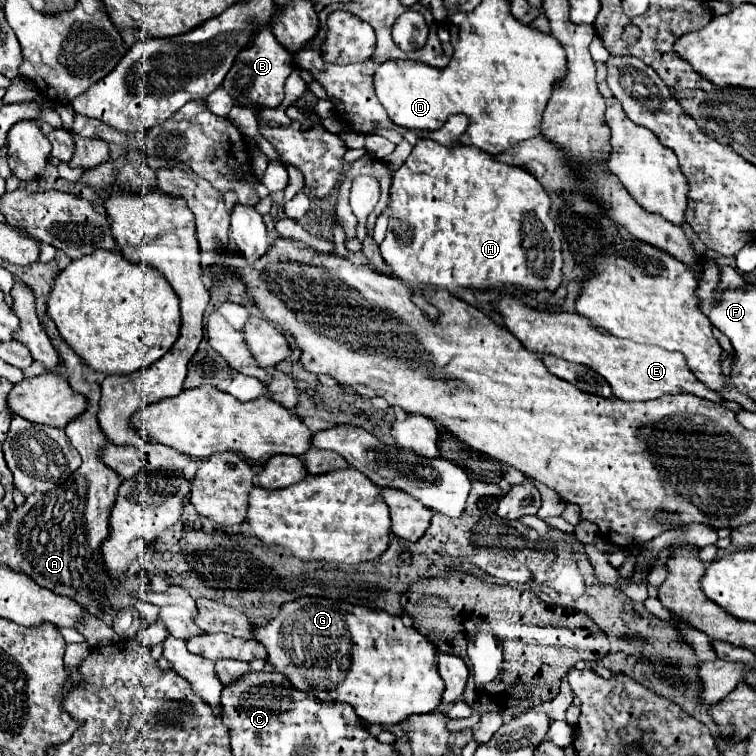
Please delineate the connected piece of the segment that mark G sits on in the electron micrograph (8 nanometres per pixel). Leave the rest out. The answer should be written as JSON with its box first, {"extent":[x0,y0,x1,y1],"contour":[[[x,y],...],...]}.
{"extent":[252,598,444,724],"contour":[[[302,598],[286,604],[280,616],[264,626],[252,628],[254,640],[260,642],[268,658],[266,662],[282,672],[296,690],[314,694],[322,702],[346,702],[354,708],[360,720],[368,724],[396,724],[410,714],[426,714],[438,708],[444,682],[436,666],[436,648],[414,626],[406,626],[400,616],[390,616],[384,610],[354,606],[330,598]]]}

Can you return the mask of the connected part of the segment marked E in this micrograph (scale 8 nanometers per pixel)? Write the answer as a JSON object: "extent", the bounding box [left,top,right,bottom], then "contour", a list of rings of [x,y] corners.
{"extent":[494,294,722,402],"contour":[[[504,294],[494,300],[494,310],[502,316],[506,328],[528,350],[538,354],[556,354],[568,362],[590,366],[600,376],[604,376],[604,380],[612,386],[614,396],[620,400],[654,400],[668,392],[690,392],[712,402],[722,400],[718,392],[706,388],[702,382],[696,382],[696,376],[688,370],[682,354],[662,350],[660,346],[648,346],[626,338],[616,338],[606,330],[600,330],[600,326],[596,326],[590,318],[574,312],[548,312],[530,308],[512,294]]]}

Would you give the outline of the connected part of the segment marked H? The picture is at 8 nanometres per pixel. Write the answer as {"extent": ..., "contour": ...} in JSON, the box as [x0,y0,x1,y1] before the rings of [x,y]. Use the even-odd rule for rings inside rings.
{"extent":[380,138,562,318],"contour":[[[418,138],[418,142],[414,144],[410,156],[406,158],[406,162],[394,172],[392,176],[392,186],[390,186],[390,196],[392,196],[392,204],[390,204],[390,224],[388,224],[388,232],[386,238],[380,244],[380,254],[386,260],[386,264],[390,266],[390,272],[396,274],[406,286],[410,286],[414,290],[414,302],[418,306],[422,306],[422,310],[428,314],[428,318],[436,318],[438,310],[434,306],[430,306],[428,302],[424,302],[422,292],[426,288],[448,288],[452,294],[456,294],[458,288],[496,288],[502,284],[518,284],[526,290],[556,290],[560,286],[560,278],[562,278],[562,240],[556,232],[556,224],[550,216],[550,208],[552,208],[552,200],[546,194],[546,190],[540,186],[540,182],[536,182],[536,178],[520,168],[520,166],[510,166],[504,162],[494,160],[492,154],[476,150],[474,146],[442,146],[430,138]]]}

